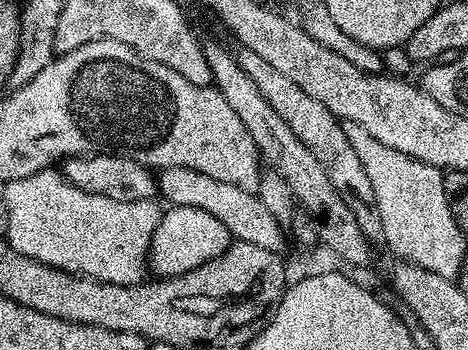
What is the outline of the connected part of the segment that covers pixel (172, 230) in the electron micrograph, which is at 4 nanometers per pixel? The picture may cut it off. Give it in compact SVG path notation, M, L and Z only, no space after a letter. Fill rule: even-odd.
M172 207L161 212L154 239L148 248L147 268L156 279L177 277L186 271L194 271L194 267L202 267L202 263L222 255L233 240L226 227L209 212L199 210L198 207Z

